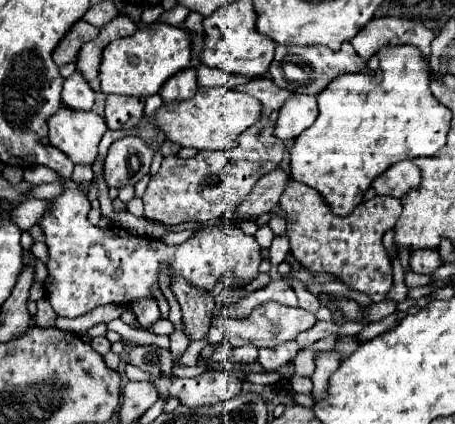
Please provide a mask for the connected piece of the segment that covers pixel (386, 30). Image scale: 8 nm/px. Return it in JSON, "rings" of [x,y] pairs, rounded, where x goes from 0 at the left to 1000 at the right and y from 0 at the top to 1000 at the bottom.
{"rings":[[[837,40],[837,45],[815,45],[798,64],[798,73],[789,73],[780,92],[771,92],[771,106],[802,144],[815,130],[824,130],[842,106],[912,106],[921,111],[925,130],[943,139],[952,92],[956,78],[916,50],[877,40]]]}

